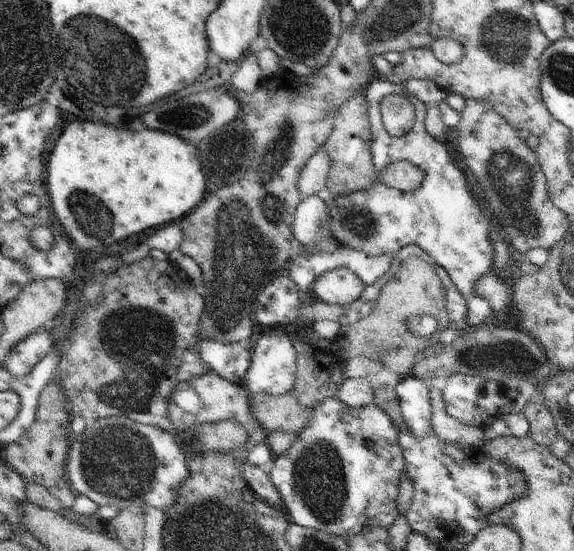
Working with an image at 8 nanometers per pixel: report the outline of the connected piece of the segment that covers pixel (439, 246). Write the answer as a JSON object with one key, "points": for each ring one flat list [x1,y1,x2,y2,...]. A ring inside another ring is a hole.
{"points":[[381,79,371,82,371,84,364,88,362,93,368,102,368,119,372,140,369,143,369,147,373,164,376,166,378,173,395,161,409,161,424,172,424,181,415,190,406,193,381,183,374,183,369,190,355,191,346,197,344,195,335,196,335,203,329,205,330,215,332,216,330,219,331,232,338,241,342,242,342,246,350,246,355,251,361,251,374,257,381,256,382,254,392,254,396,257,397,252,401,248,409,245,419,245,438,264,443,266,448,272,449,278,451,278,453,284,461,293,461,296,466,300,468,312,466,314,466,326,469,327,469,330,485,326,487,322,492,320,494,312,484,297,474,293,474,286,487,270,493,266,495,256,494,242,489,239,489,231,496,226,496,222,485,218,483,210,481,210,477,200,475,200,471,190,469,190,469,186,467,186,467,180,465,180,463,172,453,164,449,152,445,149,445,145,427,132,424,118,426,110,429,108,428,105,422,103,415,94,410,93,401,84,393,84,389,80],[389,94,399,94,407,97,416,108,416,121,413,128,401,137,391,136,383,127,379,103]]}

